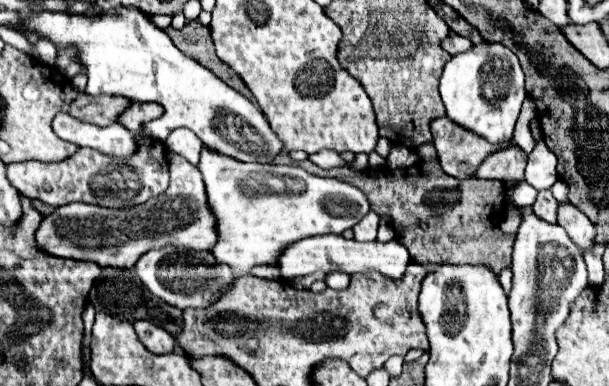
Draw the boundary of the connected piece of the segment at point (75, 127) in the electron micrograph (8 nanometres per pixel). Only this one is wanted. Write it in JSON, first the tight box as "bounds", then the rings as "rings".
{"bounds":[54,114,136,158],"rings":[[[58,114],[54,118],[54,128],[60,128],[60,138],[70,140],[78,146],[88,146],[92,150],[104,152],[106,156],[128,158],[136,152],[136,138],[122,124],[110,124],[106,128],[84,124],[70,118],[68,114]]]}

